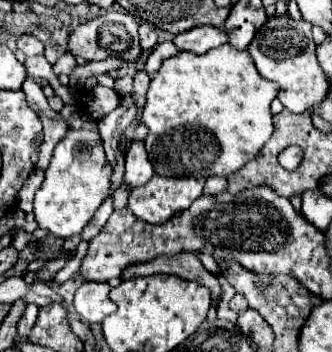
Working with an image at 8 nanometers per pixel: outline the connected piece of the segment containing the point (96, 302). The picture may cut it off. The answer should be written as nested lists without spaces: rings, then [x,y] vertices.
[[[84,282],[74,294],[74,310],[88,324],[100,324],[106,316],[116,312],[116,304],[110,300],[108,284]]]

